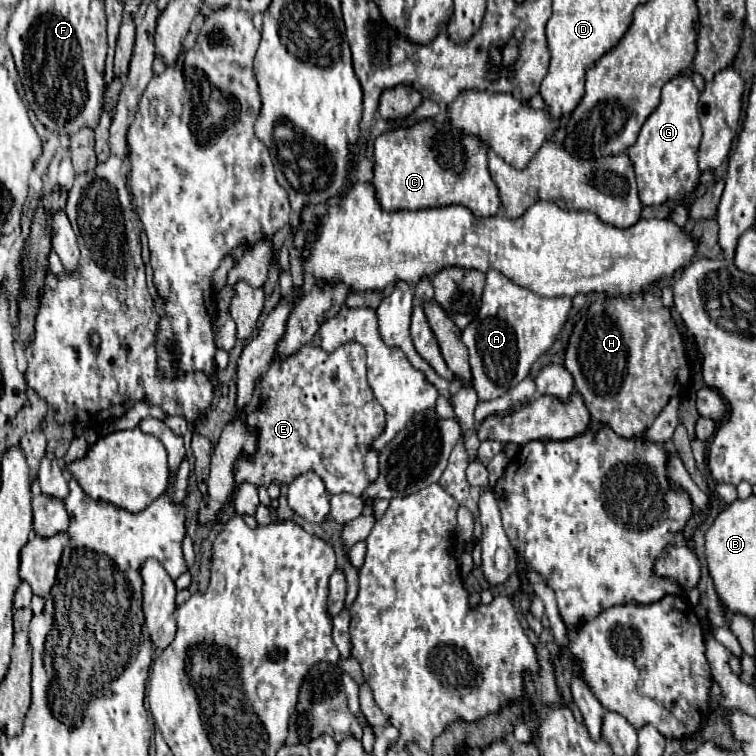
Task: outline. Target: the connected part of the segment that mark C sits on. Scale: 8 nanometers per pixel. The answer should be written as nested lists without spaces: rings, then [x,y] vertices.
[[[444,111],[416,125],[398,127],[376,137],[372,185],[380,207],[386,211],[444,205],[464,205],[476,217],[490,217],[500,211],[498,187],[488,173],[484,143],[452,127]]]

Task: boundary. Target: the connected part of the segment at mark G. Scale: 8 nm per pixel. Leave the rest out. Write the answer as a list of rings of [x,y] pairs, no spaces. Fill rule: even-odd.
[[[678,75],[670,79],[662,87],[660,105],[646,119],[636,143],[628,149],[636,171],[640,201],[644,205],[662,205],[668,199],[680,201],[684,195],[696,189],[700,173],[694,161],[694,149],[698,149],[698,141],[702,137],[696,105],[698,89],[694,87],[690,75]]]

